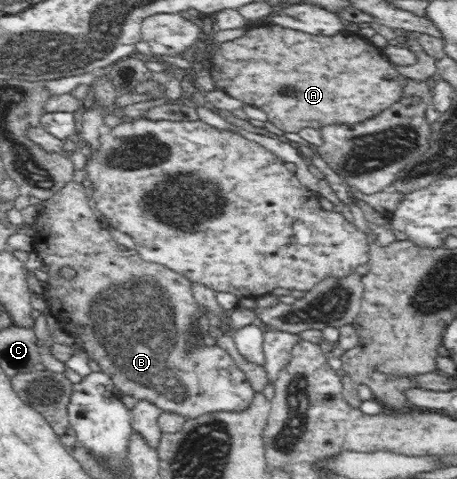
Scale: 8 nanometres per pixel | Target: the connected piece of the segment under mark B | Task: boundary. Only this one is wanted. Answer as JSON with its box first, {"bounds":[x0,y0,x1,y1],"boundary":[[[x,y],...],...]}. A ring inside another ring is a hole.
{"bounds":[33,178,255,419],"boundary":[[[78,178],[66,183],[46,200],[45,207],[39,212],[36,230],[33,251],[48,265],[44,296],[53,320],[74,336],[89,359],[98,362],[101,371],[110,376],[120,393],[154,402],[161,412],[179,412],[187,419],[198,419],[200,415],[217,411],[240,411],[252,403],[255,391],[224,349],[216,344],[204,344],[190,350],[190,329],[194,327],[200,306],[192,294],[190,280],[163,266],[158,266],[160,271],[152,277],[146,275],[142,279],[134,277],[130,271],[114,273],[114,238],[108,229],[100,227],[89,189]],[[62,267],[75,269],[76,276],[72,279],[60,276],[58,271]]]}

